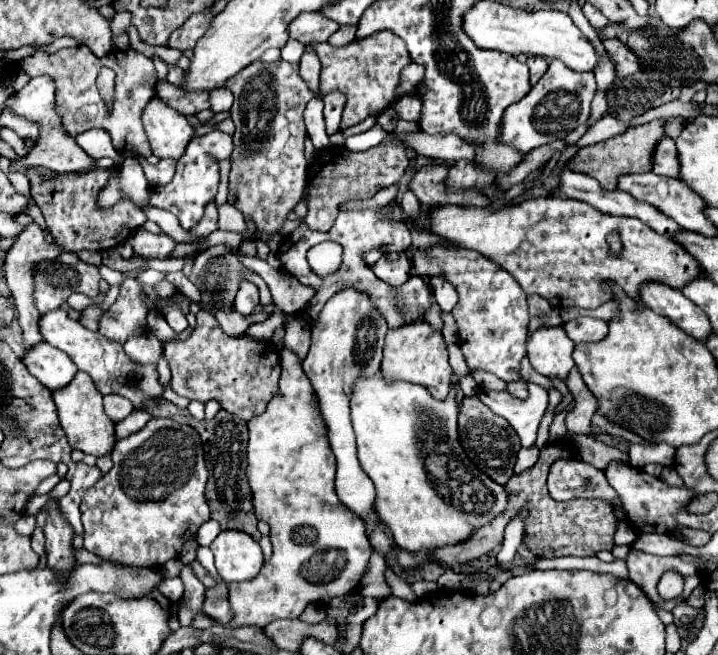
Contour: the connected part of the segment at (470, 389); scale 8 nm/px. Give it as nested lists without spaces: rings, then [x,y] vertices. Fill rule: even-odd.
[[[462,375],[462,377],[458,377],[458,387],[460,387],[460,391],[462,391],[464,395],[476,395],[476,391],[480,389],[472,375]]]

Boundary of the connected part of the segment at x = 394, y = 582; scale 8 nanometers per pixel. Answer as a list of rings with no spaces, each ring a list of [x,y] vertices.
[[[386,569],[386,581],[388,581],[388,585],[392,585],[392,591],[394,591],[394,595],[396,597],[402,597],[402,599],[406,599],[406,601],[418,601],[418,597],[412,593],[412,589],[408,587],[408,583],[404,581],[404,579],[400,579],[392,569]]]

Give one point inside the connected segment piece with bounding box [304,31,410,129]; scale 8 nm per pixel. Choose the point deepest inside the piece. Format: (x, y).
(367, 71)

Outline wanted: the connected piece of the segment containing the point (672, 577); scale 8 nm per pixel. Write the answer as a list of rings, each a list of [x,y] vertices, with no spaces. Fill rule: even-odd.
[[[667,571],[658,583],[658,592],[665,600],[674,599],[680,596],[684,585],[682,576],[676,571]]]

